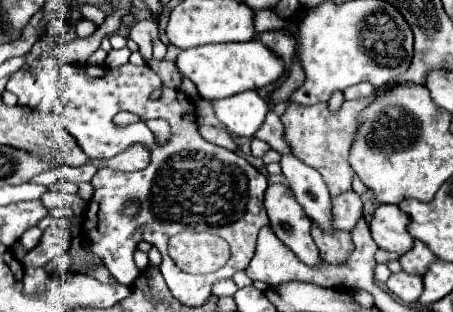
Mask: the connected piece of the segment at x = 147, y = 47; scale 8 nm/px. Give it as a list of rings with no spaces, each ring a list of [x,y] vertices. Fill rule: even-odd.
[[[137,21],[137,23],[131,27],[129,37],[139,45],[139,51],[141,51],[141,55],[143,55],[143,59],[149,63],[149,61],[151,61],[153,41],[159,39],[157,23],[155,23],[155,21]]]

